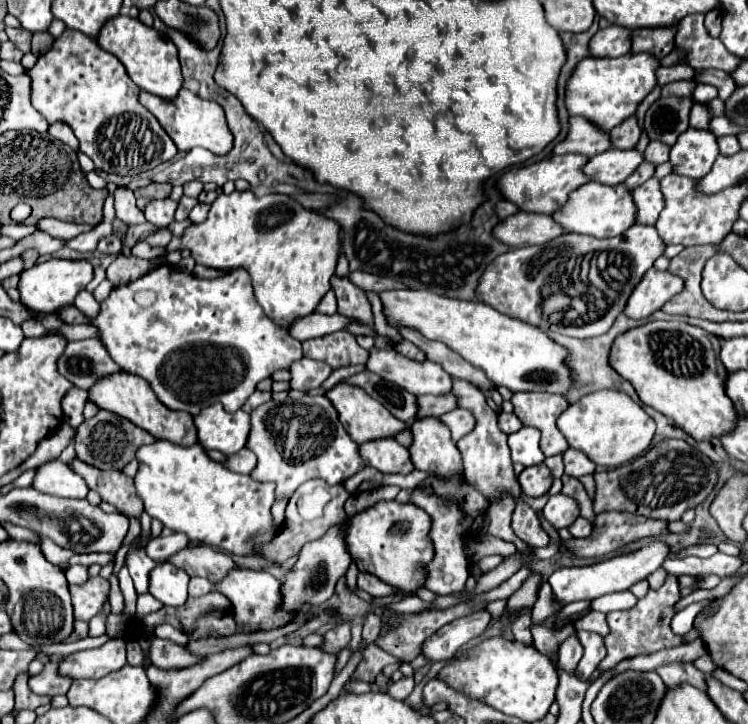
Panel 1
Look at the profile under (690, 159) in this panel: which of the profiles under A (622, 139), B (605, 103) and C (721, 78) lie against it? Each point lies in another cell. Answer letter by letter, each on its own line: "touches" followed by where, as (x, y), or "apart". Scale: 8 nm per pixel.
A: apart
B: apart
C: apart

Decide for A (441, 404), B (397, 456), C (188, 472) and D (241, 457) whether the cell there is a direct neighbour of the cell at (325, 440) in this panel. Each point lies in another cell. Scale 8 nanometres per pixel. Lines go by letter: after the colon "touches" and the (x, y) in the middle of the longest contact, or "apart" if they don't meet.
A: apart
B: touches (360, 455)
C: touches (266, 481)
D: touches (255, 456)

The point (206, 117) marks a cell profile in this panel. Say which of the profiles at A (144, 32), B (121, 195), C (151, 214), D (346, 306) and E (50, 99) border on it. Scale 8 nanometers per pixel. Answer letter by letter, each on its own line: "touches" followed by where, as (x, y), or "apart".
A: touches (161, 96)
B: apart
C: apart
D: apart
E: touches (157, 121)

